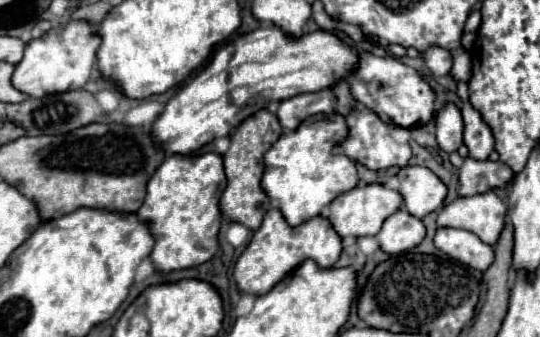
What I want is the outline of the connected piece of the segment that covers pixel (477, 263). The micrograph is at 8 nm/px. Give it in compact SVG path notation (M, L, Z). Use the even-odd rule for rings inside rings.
M438 229L434 235L434 245L460 263L478 271L486 271L494 263L494 247L484 243L472 231Z

